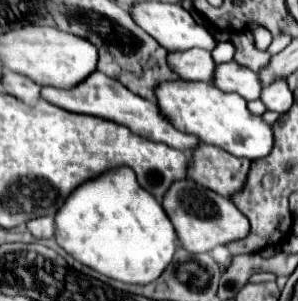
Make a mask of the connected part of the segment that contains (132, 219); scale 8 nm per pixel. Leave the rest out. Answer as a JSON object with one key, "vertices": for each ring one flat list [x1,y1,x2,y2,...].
{"vertices":[[115,167,71,191,55,215,55,241,79,263,133,285,155,281,177,247,175,229,161,203,139,187,131,167]]}

